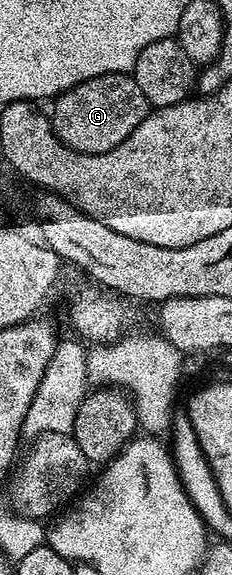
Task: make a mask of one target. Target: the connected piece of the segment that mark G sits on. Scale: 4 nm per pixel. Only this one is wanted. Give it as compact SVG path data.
M112 72L99 78L91 78L62 92L56 97L53 106L51 123L55 135L67 147L87 154L103 154L107 150L115 150L115 146L127 139L131 130L135 130L135 126L139 126L139 122L143 122L143 118L151 111L151 105L132 75L124 72Z

